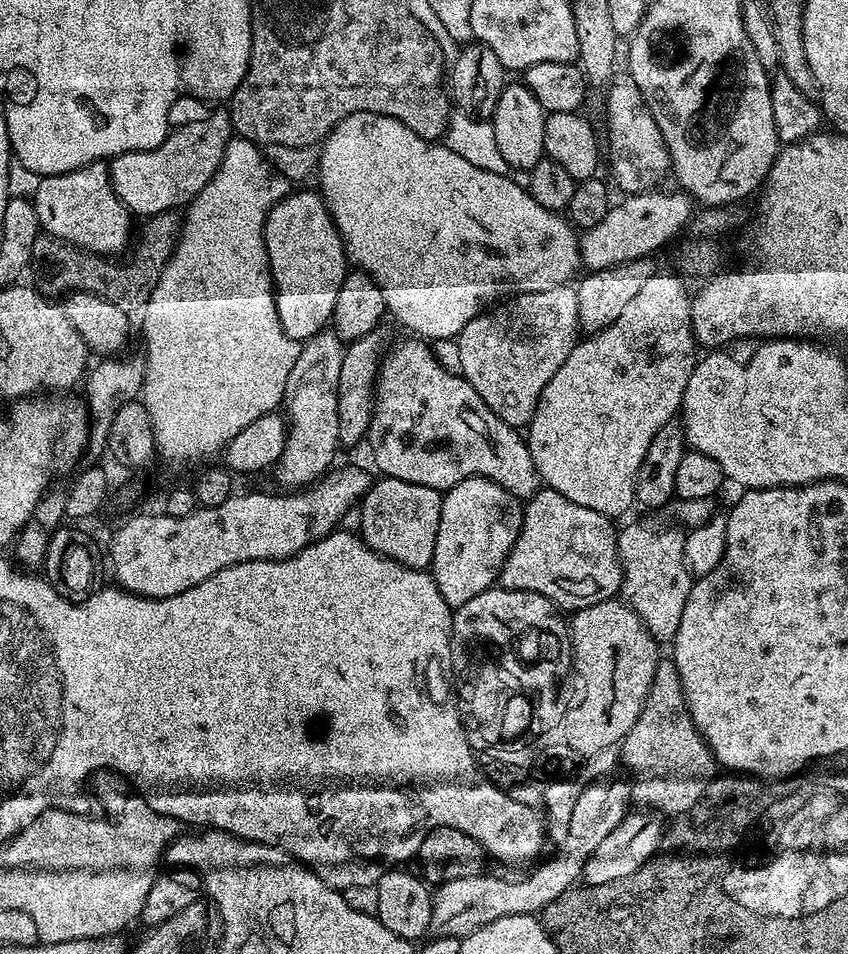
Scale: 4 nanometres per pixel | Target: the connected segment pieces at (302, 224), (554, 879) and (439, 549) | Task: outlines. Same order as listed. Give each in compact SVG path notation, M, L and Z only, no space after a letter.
M292 190L282 197L266 218L264 245L268 255L268 268L272 271L272 282L276 290L276 309L278 318L282 322L282 330L286 330L290 338L301 342L325 331L332 319L334 302L338 302L338 290L342 290L342 282L350 271L350 261L344 254L344 243L319 191Z
M600 782L590 783L589 788L581 787L578 798L574 802L574 814L570 814L568 837L555 849L556 853L545 864L537 863L535 865L537 868L521 880L503 880L500 876L481 874L470 878L454 878L450 882L439 885L432 897L429 933L433 937L463 938L498 918L543 913L547 904L554 902L554 898L573 888L583 877L584 867L590 854L598 850L603 839L612 834L624 818L620 810L608 808L604 794L600 798Z
M471 476L443 493L430 571L449 608L462 607L470 602L470 598L482 594L499 581L506 558L523 525L521 501L493 480Z

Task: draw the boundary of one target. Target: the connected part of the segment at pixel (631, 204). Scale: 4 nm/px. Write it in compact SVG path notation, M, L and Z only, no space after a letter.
M637 192L623 197L624 204L617 203L608 209L606 218L580 236L581 265L587 271L596 271L622 262L652 256L667 240L689 227L694 215L694 201L687 192Z

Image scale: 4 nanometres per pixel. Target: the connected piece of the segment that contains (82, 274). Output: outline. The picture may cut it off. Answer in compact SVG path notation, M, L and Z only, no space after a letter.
M176 210L159 212L147 217L143 224L144 229L141 232L139 229L134 247L127 253L128 260L87 252L85 248L77 248L75 244L68 244L57 236L47 234L37 236L30 265L30 276L36 279L34 281L36 291L49 298L60 298L70 292L89 292L106 302L114 302L118 310L129 314L139 313L150 298L173 250L176 249L182 216Z

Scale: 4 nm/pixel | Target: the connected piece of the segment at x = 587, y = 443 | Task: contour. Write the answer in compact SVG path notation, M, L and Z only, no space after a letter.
M661 271L642 285L642 290L638 290L636 297L622 310L622 315L613 324L606 326L606 330L591 333L587 338L576 343L573 352L562 366L559 366L558 372L554 374L550 382L546 383L546 388L542 390L541 398L533 412L532 420L526 427L530 458L534 462L541 481L547 487L558 490L558 494L570 498L570 502L578 502L578 506L586 506L586 510L598 510L598 514L618 518L628 507L630 509L633 507L634 482L638 474L638 466L642 466L642 458L646 458L646 450L650 442L654 442L654 434L658 434L658 430L662 430L662 426L666 426L679 413L680 403L686 394L686 382L690 382L690 374L698 359L698 345L696 336L692 332L692 296L683 283L687 284L679 275L671 276L670 273Z

